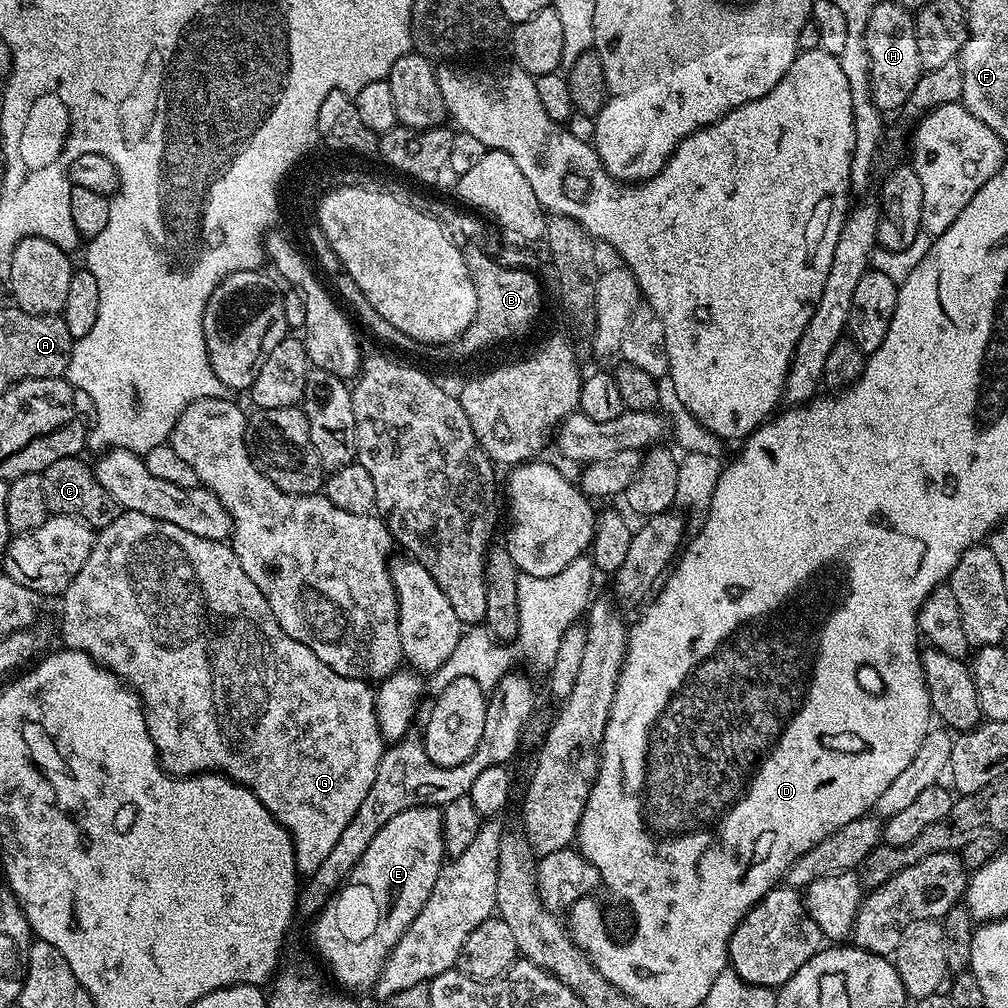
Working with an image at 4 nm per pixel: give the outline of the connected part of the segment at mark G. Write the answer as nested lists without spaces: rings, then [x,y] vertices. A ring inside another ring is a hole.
[[[121,511],[110,526],[96,532],[96,541],[90,550],[90,558],[86,558],[86,566],[78,570],[60,602],[58,636],[64,639],[63,647],[86,654],[96,664],[109,668],[139,696],[150,738],[165,772],[172,776],[215,772],[249,788],[258,802],[262,802],[262,806],[266,806],[266,810],[270,810],[274,819],[290,834],[297,873],[304,878],[312,876],[314,870],[322,866],[322,858],[326,858],[326,854],[334,850],[338,838],[342,838],[342,830],[350,826],[350,818],[354,818],[362,802],[366,802],[366,794],[370,794],[370,786],[374,786],[378,766],[384,757],[386,741],[376,717],[376,688],[367,680],[346,678],[330,670],[330,666],[326,666],[326,662],[322,662],[310,646],[302,646],[302,642],[290,638],[290,634],[278,626],[278,618],[274,618],[274,610],[270,610],[262,590],[258,590],[258,586],[250,582],[246,570],[242,570],[242,562],[238,562],[231,543],[198,538],[198,534],[190,534],[190,530],[170,526],[170,522],[162,522],[158,518],[146,518],[146,514]]]

